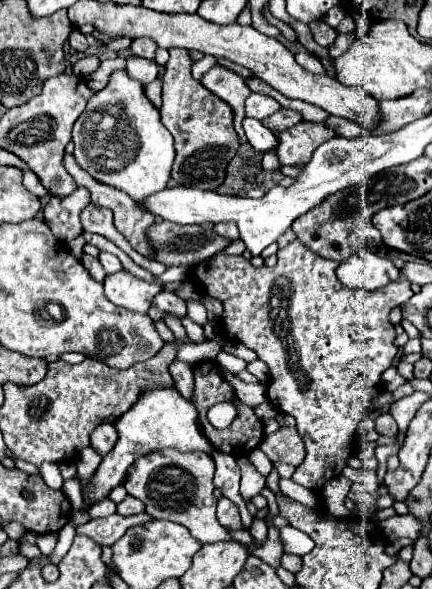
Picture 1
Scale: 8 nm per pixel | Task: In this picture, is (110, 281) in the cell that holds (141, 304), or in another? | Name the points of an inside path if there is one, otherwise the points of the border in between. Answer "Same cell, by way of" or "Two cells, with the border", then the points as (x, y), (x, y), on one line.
Same cell, by way of (126, 289)

